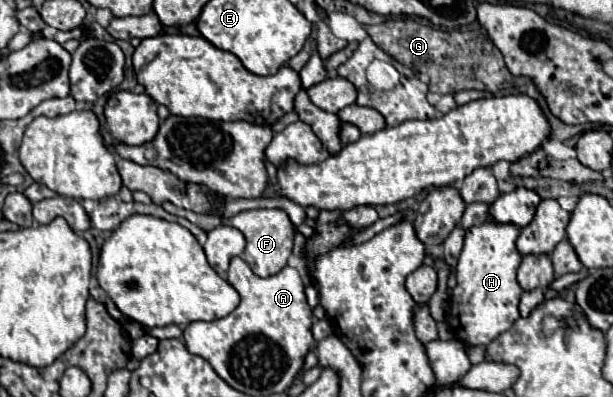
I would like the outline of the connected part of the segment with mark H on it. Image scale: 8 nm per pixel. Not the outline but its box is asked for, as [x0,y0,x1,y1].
[446,222,522,346]

